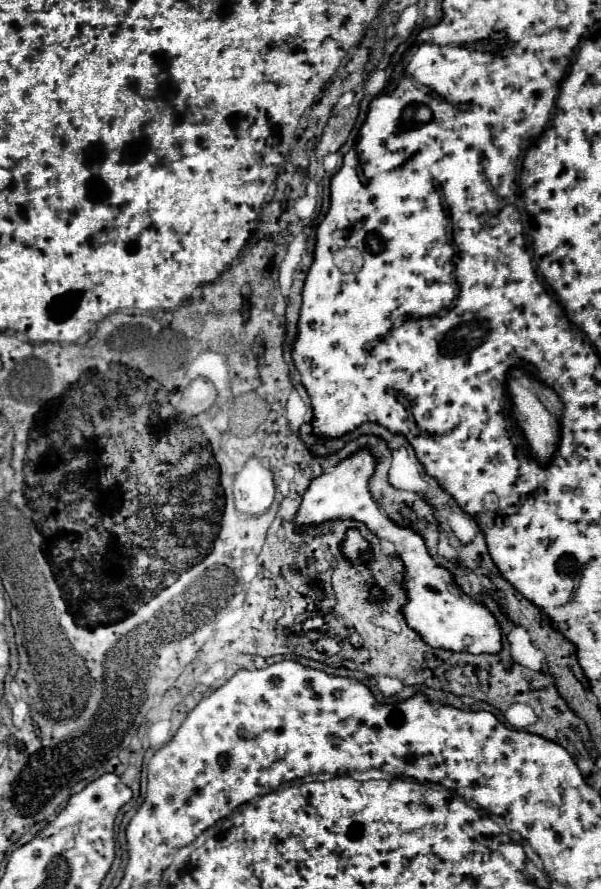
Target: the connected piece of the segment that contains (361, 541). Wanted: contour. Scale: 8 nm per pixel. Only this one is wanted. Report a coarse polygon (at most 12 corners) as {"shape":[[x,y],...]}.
{"shape":[[350,529],[342,543],[344,557],[360,559],[370,549],[368,541]]}

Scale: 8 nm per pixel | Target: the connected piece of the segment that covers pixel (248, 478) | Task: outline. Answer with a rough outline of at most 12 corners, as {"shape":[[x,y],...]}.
{"shape":[[250,459],[234,479],[236,509],[258,517],[274,501],[272,471]]}

